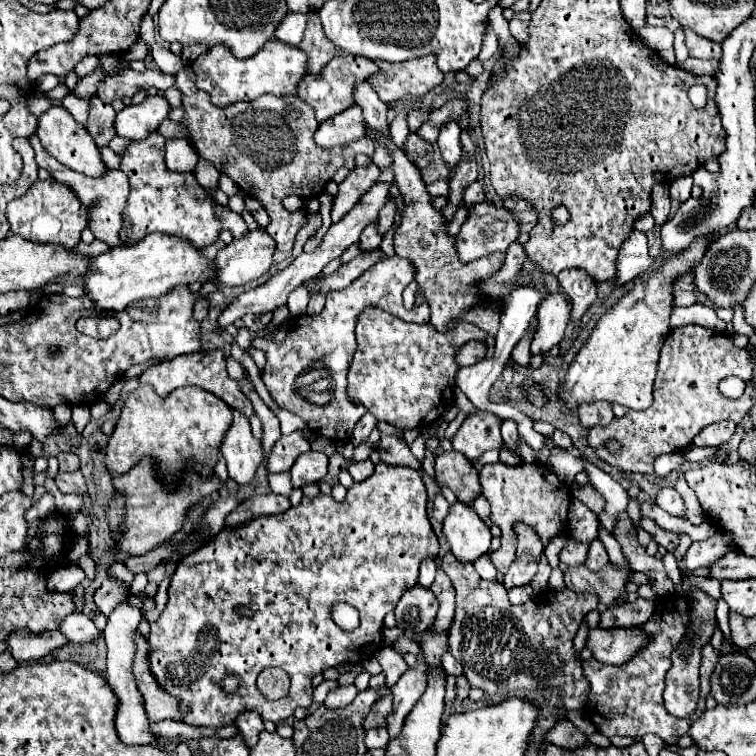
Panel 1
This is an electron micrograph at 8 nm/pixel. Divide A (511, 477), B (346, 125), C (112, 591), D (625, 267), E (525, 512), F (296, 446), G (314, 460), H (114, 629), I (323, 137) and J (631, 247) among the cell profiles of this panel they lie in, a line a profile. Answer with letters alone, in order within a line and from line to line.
A E
B I
C
D J
F
G
H

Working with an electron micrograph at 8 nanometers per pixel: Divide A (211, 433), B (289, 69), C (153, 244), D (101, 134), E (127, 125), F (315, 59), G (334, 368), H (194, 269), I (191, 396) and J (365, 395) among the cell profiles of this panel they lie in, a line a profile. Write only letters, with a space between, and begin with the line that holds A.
A I
B
C H
D
E
F
G
J

